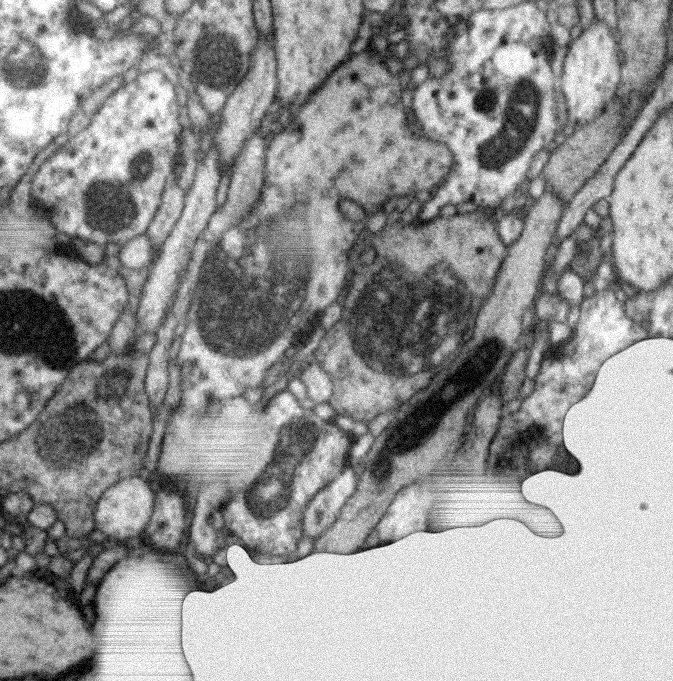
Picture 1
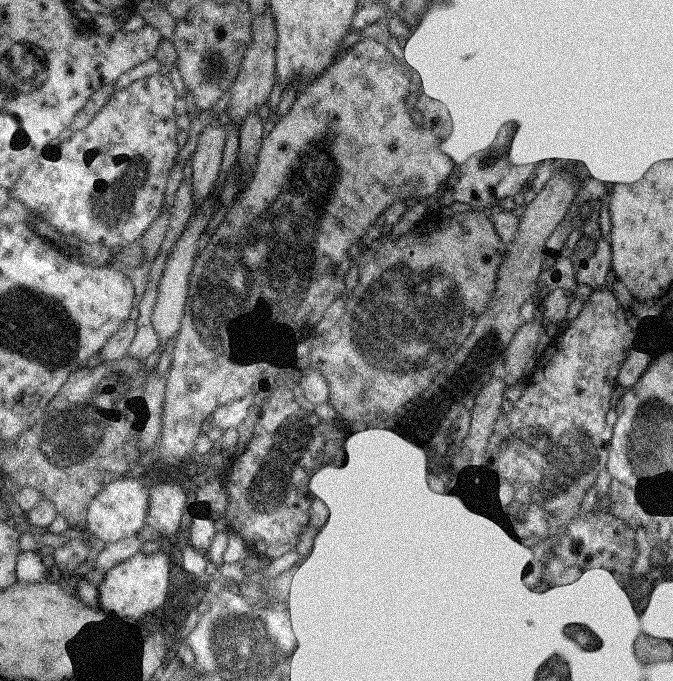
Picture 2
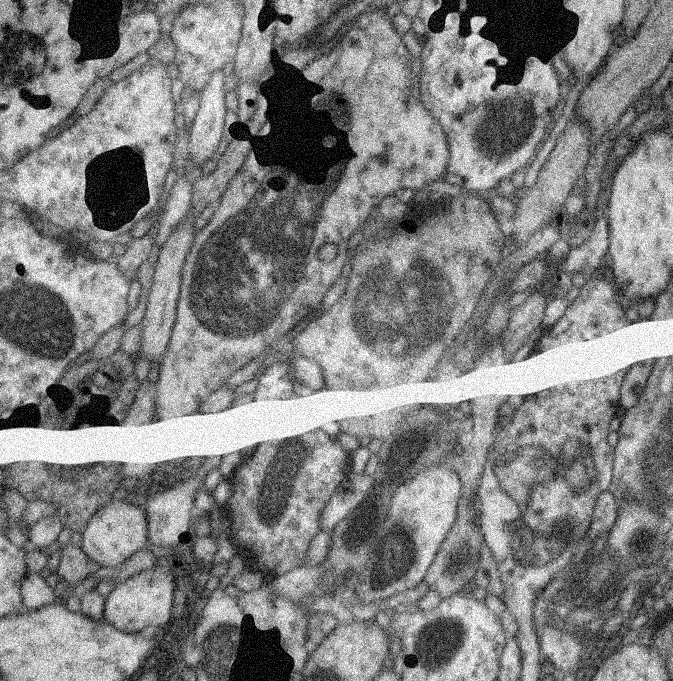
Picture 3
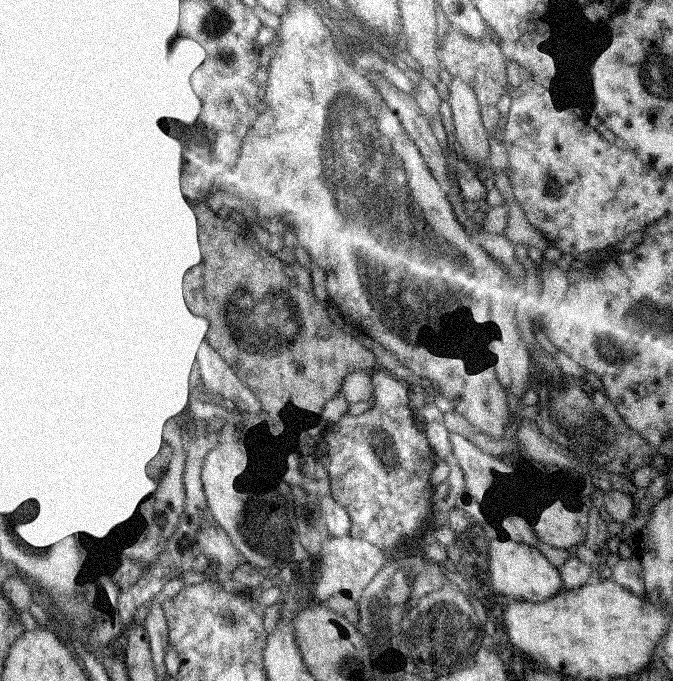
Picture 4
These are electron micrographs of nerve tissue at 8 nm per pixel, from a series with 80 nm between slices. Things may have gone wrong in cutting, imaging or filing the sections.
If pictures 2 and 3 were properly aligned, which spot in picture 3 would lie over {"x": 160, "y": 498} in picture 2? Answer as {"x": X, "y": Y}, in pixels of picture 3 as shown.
{"x": 163, "y": 517}

